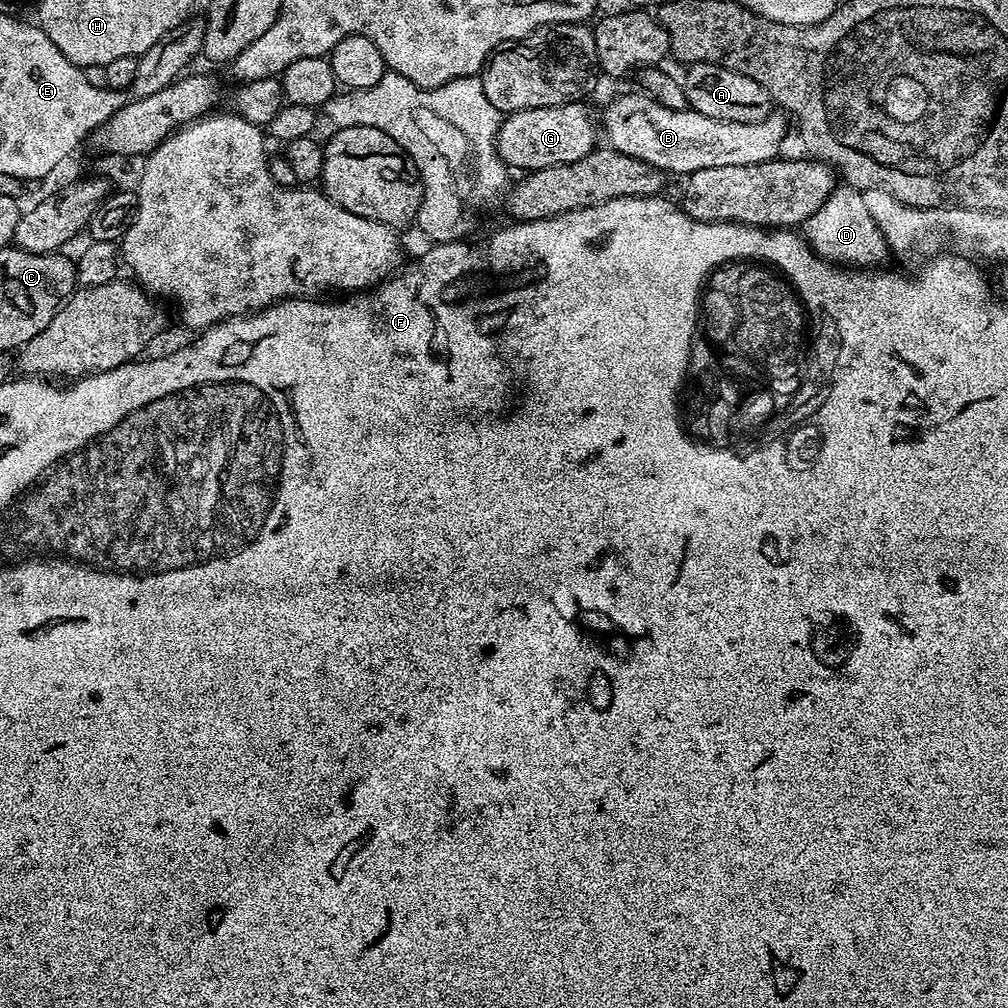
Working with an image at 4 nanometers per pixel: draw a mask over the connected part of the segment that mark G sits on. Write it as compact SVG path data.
M573 102L559 104L556 108L535 108L507 113L500 125L500 133L496 136L496 153L509 169L535 170L555 164L578 162L578 158L586 158L586 154L590 154L597 144L597 121L596 124L592 121L584 102Z

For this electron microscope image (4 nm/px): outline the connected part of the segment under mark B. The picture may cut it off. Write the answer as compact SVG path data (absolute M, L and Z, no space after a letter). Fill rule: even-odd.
M647 94L639 95L620 96L609 102L604 124L602 120L602 136L608 139L607 147L630 154L630 158L638 158L665 174L687 174L710 166L750 166L781 155L780 143L789 124L783 115L770 114L758 122L730 122L706 118L706 114L688 108L667 108Z

